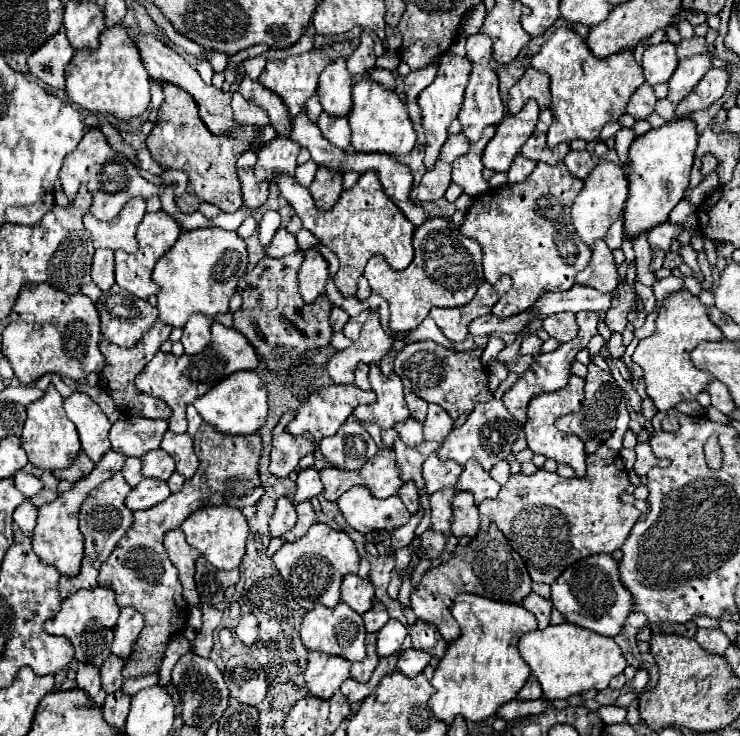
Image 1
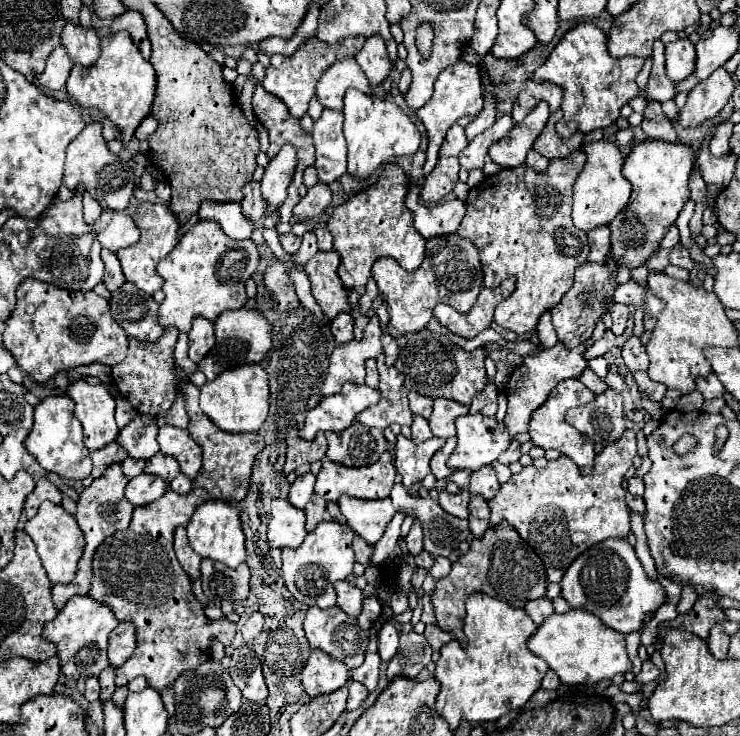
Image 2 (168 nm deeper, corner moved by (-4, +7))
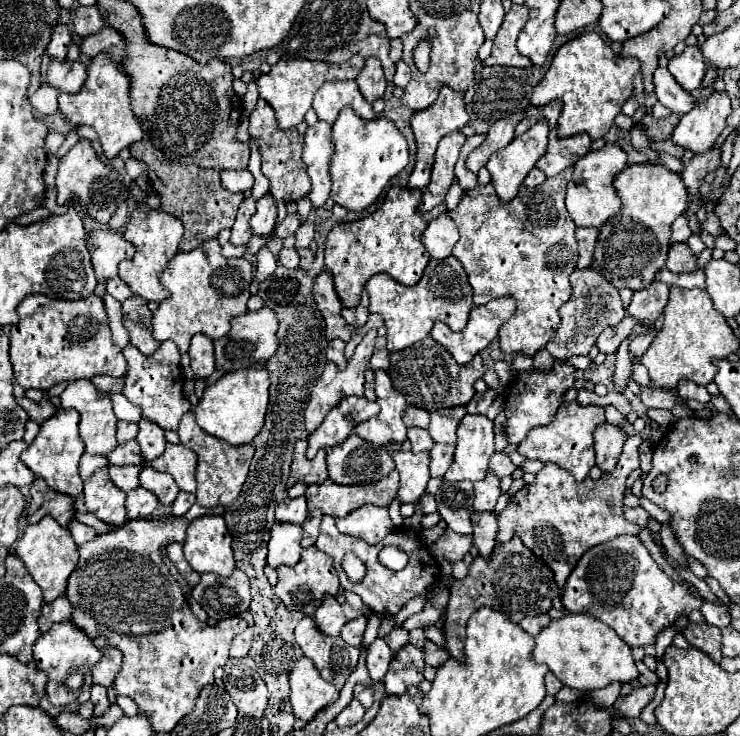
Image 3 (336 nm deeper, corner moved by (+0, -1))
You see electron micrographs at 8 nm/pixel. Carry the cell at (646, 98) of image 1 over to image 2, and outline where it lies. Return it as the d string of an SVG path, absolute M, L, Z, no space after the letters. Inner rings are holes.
M658 39L654 43L654 55L652 55L652 73L646 87L646 99L656 101L668 101L676 97L676 85L664 75L664 43Z

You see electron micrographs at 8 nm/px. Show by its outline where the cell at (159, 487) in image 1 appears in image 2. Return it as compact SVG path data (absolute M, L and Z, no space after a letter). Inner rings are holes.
M138 475L126 485L126 499L132 505L148 505L166 493L166 483L156 475Z

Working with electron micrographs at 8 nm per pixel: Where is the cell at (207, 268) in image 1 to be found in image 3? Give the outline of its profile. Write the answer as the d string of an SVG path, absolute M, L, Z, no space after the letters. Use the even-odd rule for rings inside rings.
M212 237L192 251L176 253L162 271L160 283L170 295L154 311L152 335L158 341L174 341L180 353L186 353L192 335L204 333L210 339L220 339L230 331L230 319L248 311L246 301L250 297L252 263L244 257L222 257L222 247L218 239Z

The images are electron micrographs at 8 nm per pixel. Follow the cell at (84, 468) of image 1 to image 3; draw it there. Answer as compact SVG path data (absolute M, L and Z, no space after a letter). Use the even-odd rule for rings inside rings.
M128 441L124 445L118 445L110 455L108 455L110 465L142 465L144 461L140 459L140 447L136 441Z

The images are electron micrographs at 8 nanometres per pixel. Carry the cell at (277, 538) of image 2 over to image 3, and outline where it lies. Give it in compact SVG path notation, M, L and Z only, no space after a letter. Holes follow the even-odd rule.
M276 521L270 529L268 565L270 567L296 565L300 561L300 541L302 541L300 525Z

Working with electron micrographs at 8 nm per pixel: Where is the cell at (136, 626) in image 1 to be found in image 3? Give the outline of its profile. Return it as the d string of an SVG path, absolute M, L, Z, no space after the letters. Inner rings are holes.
M116 647L106 649L104 657L92 669L94 683L100 683L100 685L110 687L112 681L114 681L114 677L116 677L116 673L120 671L120 663L122 663L122 653Z

